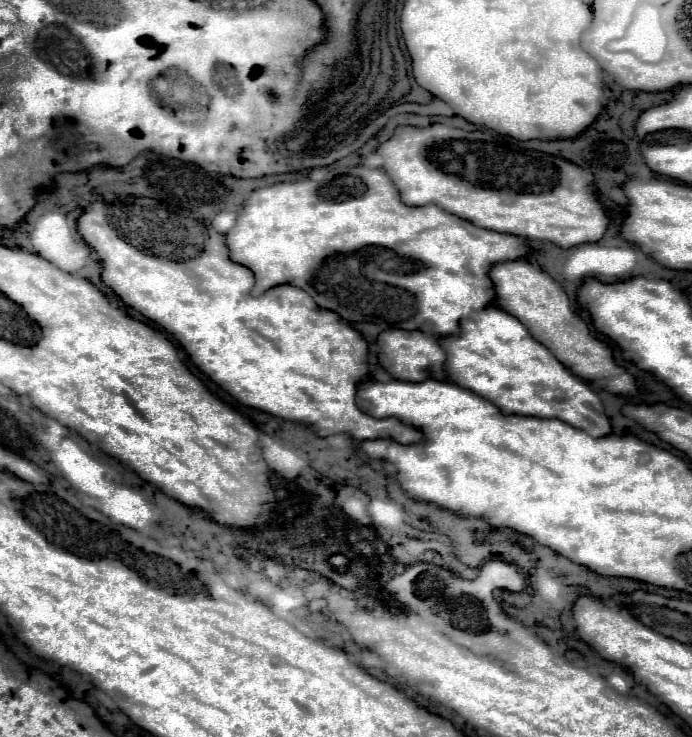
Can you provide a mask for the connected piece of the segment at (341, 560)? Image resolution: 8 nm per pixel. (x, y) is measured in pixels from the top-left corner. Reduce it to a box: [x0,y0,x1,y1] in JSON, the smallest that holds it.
[328,553,350,573]

